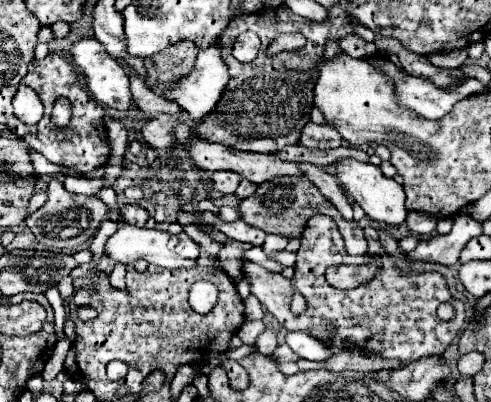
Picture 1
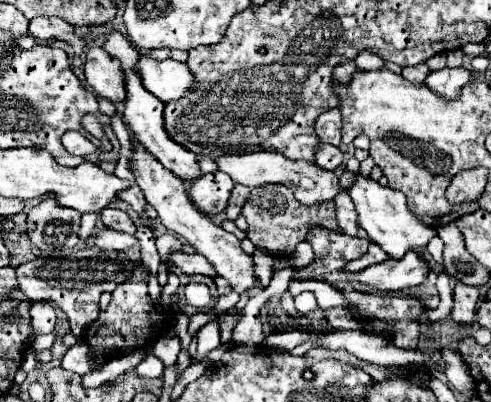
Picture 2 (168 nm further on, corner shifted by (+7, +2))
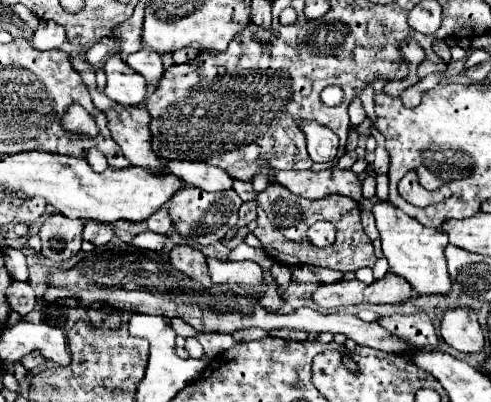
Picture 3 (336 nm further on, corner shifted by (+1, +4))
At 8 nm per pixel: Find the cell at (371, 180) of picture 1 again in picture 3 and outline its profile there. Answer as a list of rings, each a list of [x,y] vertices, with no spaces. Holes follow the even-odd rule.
[[[391,202],[375,204],[373,216],[377,220],[377,230],[381,234],[383,256],[387,258],[391,272],[405,278],[411,284],[411,288],[419,294],[443,294],[443,296],[449,294],[451,278],[443,256],[449,244],[447,236],[443,236],[443,232],[437,232],[433,228],[425,228],[417,220],[411,220],[411,216],[395,208]]]

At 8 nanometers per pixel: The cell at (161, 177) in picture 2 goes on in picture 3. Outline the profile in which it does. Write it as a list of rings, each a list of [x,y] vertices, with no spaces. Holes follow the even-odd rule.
[[[113,106],[105,110],[107,128],[113,134],[113,140],[121,146],[125,158],[133,166],[163,168],[163,162],[151,152],[151,116],[143,106]]]

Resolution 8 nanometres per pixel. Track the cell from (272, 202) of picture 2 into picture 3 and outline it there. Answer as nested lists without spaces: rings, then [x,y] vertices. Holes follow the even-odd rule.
[[[269,186],[263,190],[257,198],[259,210],[257,210],[257,228],[253,234],[261,240],[265,252],[275,260],[289,266],[297,264],[311,264],[311,266],[323,266],[339,272],[357,272],[359,268],[373,268],[377,262],[373,242],[367,238],[367,234],[361,228],[359,218],[359,204],[347,196],[325,196],[321,200],[307,200],[301,196],[291,194],[283,186]],[[327,220],[333,222],[337,230],[337,240],[329,248],[317,248],[307,240],[307,230],[313,222]]]

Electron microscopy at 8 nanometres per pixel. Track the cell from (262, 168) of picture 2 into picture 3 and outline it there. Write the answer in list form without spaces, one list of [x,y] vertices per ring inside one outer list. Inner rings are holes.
[[[267,166],[261,168],[261,172],[253,178],[255,192],[263,192],[267,188],[267,182],[275,180],[277,184],[289,188],[293,194],[319,200],[329,194],[341,194],[349,196],[355,202],[361,200],[361,180],[353,170],[321,170],[321,172],[301,172],[301,170],[281,170],[271,174]]]

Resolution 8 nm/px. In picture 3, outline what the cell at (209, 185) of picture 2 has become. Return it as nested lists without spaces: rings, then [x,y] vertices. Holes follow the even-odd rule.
[[[185,184],[167,204],[167,212],[173,224],[173,230],[179,236],[185,238],[193,238],[197,244],[197,248],[205,248],[217,240],[221,240],[225,236],[225,232],[229,228],[235,226],[237,222],[237,212],[241,208],[243,200],[237,196],[235,190],[227,190],[227,192],[203,192],[201,188],[189,186]]]

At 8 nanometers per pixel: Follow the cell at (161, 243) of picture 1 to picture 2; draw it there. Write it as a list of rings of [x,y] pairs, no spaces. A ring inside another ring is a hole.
[[[175,250],[175,252],[169,254],[169,258],[167,258],[165,264],[181,268],[189,276],[191,274],[205,274],[205,276],[211,276],[211,278],[217,276],[215,270],[213,270],[213,266],[201,254],[185,254],[181,250]]]

